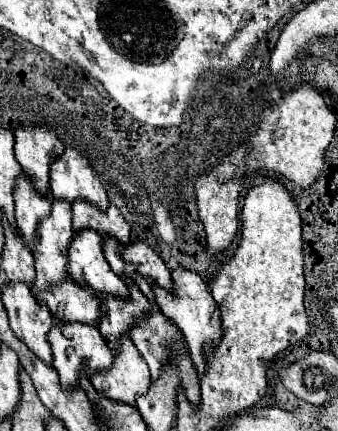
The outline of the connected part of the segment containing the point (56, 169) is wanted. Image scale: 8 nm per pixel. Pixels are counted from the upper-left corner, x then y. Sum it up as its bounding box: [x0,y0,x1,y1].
[51,148,109,212]

